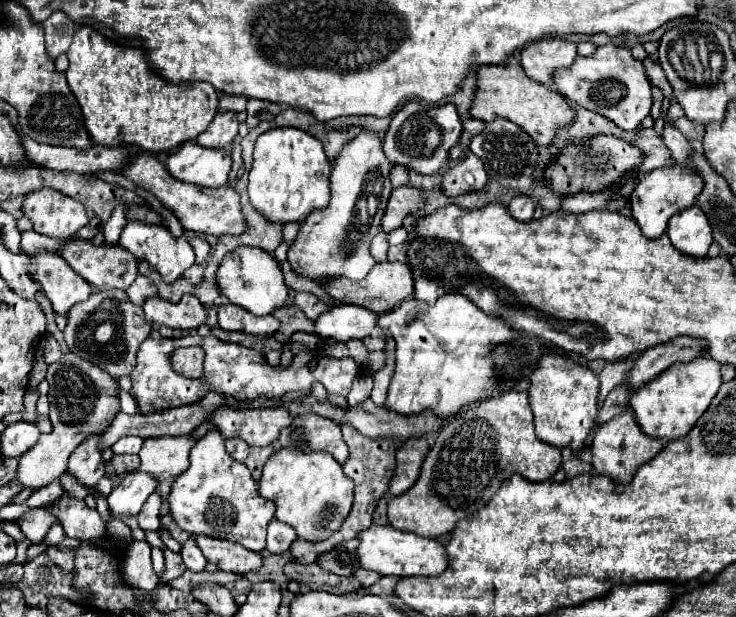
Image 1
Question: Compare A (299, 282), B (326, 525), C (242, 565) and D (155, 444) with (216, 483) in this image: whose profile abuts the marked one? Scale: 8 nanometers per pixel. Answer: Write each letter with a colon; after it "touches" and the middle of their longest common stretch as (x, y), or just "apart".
A: apart
B: touches (267, 499)
C: touches (228, 541)
D: touches (188, 460)

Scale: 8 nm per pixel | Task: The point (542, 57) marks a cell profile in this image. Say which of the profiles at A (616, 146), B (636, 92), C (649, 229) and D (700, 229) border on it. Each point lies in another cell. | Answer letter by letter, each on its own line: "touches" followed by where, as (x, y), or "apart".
A: apart
B: touches (562, 68)
C: apart
D: apart

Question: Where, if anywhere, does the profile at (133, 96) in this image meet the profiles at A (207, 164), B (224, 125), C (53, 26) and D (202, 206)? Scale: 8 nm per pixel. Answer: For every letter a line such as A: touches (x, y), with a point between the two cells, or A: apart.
A: touches (178, 146)
B: touches (206, 126)
C: touches (71, 39)
D: touches (142, 148)

